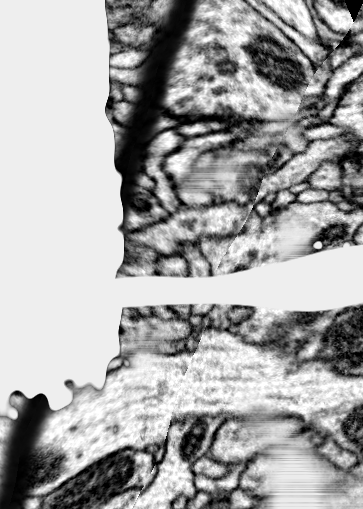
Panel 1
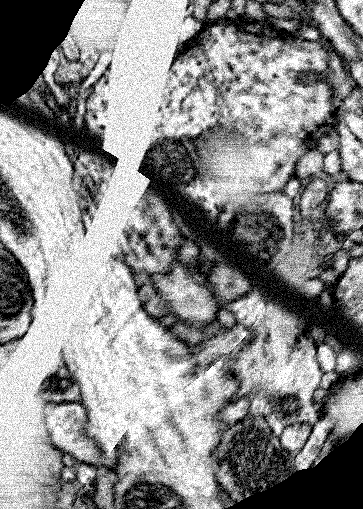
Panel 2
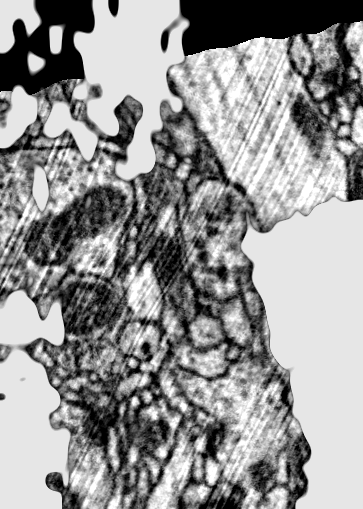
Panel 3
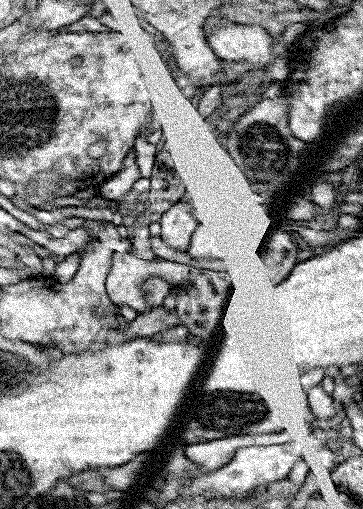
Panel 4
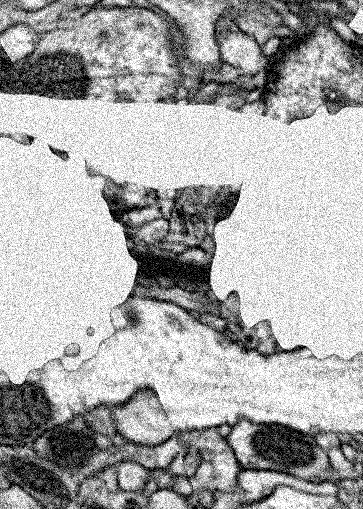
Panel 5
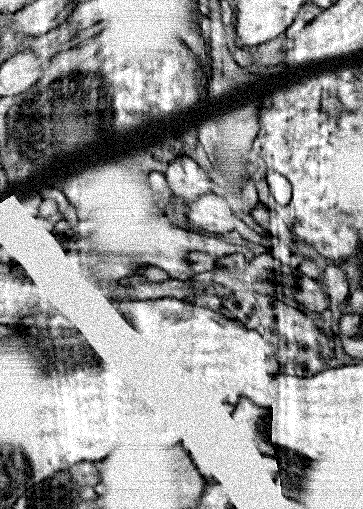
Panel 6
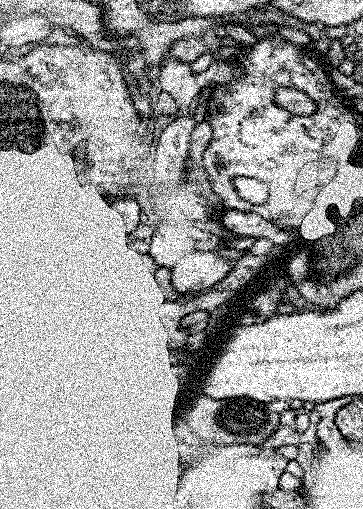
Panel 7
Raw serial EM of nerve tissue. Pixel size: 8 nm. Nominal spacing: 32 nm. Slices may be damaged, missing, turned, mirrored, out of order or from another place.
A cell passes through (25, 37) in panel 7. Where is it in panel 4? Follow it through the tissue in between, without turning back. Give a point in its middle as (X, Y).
(55, 12)

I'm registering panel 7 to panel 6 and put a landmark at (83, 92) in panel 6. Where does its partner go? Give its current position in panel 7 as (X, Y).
(15, 103)

